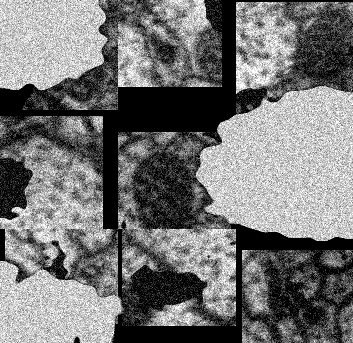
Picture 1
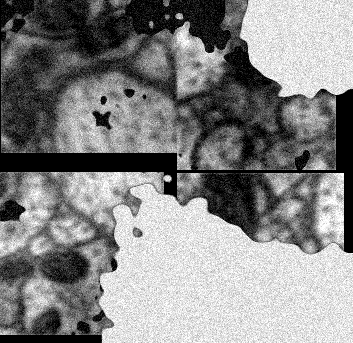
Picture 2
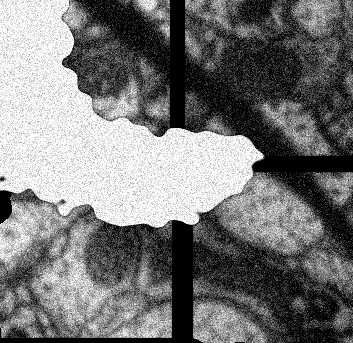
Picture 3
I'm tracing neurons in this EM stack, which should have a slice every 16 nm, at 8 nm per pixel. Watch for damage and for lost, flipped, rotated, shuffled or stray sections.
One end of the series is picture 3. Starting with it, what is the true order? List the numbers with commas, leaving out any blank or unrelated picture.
3, 2, 1

